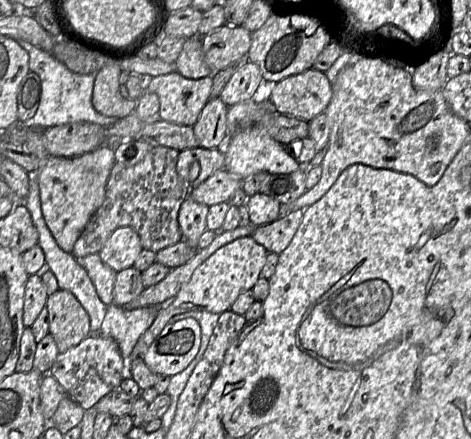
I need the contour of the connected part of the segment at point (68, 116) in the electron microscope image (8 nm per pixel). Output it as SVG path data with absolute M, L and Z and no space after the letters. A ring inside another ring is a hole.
M16 40L29 55L29 71L35 73L41 83L41 100L35 115L22 123L29 130L44 130L54 126L75 122L88 122L107 127L119 119L98 113L92 105L92 92L96 74L82 75L70 71L52 54L45 52L24 40Z

